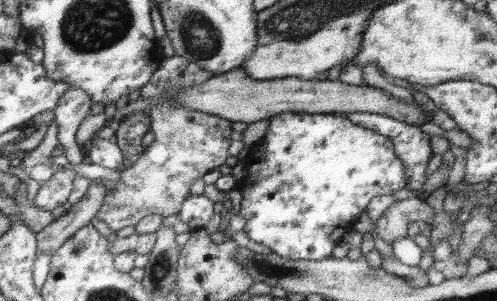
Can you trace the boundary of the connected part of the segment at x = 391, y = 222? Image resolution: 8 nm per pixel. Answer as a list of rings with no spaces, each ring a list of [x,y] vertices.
[[[417,196],[397,200],[397,203],[393,203],[389,210],[383,213],[381,219],[376,221],[377,235],[391,245],[395,240],[407,236],[409,224],[427,223],[433,216],[435,216],[433,209]]]

